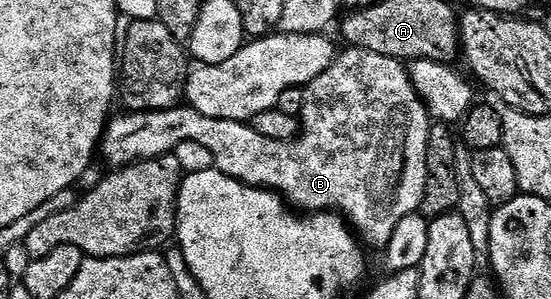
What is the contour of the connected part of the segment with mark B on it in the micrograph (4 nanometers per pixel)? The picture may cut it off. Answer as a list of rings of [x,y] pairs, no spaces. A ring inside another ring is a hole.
[[[355,48],[345,51],[345,54],[344,51],[337,53],[322,76],[303,87],[304,103],[298,115],[299,133],[289,142],[275,142],[256,134],[243,122],[202,116],[186,104],[177,104],[170,110],[138,110],[121,113],[121,118],[113,117],[105,125],[98,142],[99,157],[101,154],[112,168],[133,166],[135,162],[171,155],[178,142],[193,142],[206,148],[215,169],[235,182],[271,190],[279,194],[289,207],[300,212],[335,212],[347,219],[351,229],[369,247],[387,247],[400,221],[420,209],[428,175],[426,144],[430,119],[428,110],[416,97],[401,59]]]

